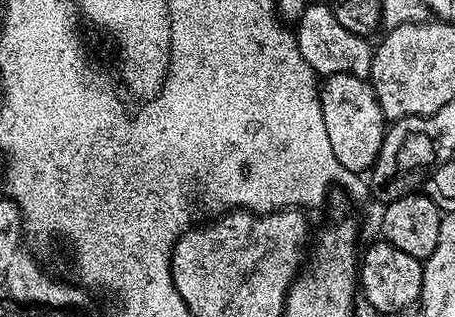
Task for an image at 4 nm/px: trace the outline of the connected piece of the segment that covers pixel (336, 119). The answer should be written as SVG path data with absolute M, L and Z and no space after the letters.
M331 74L320 83L319 93L323 124L327 124L327 137L331 140L331 149L335 151L335 160L339 160L342 168L358 176L372 171L383 148L387 129L387 119L379 108L373 83L350 74Z

